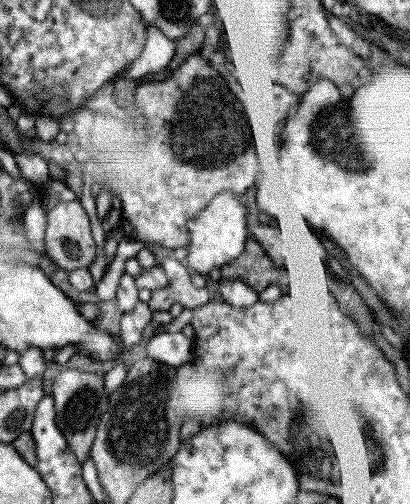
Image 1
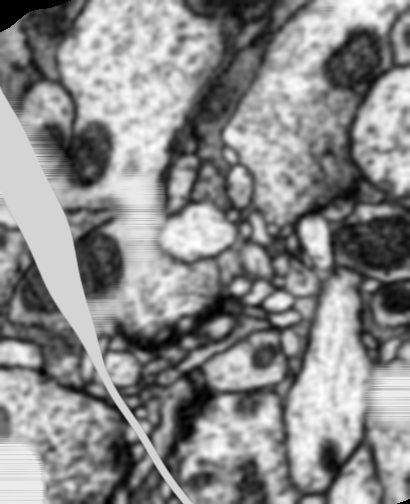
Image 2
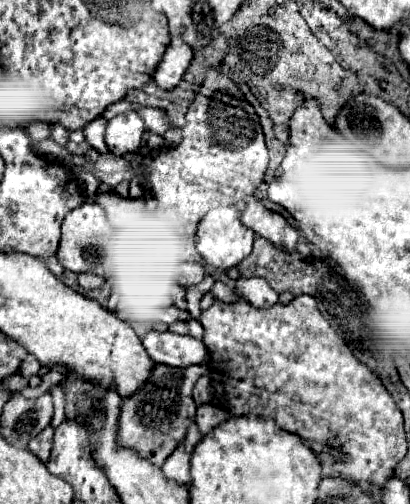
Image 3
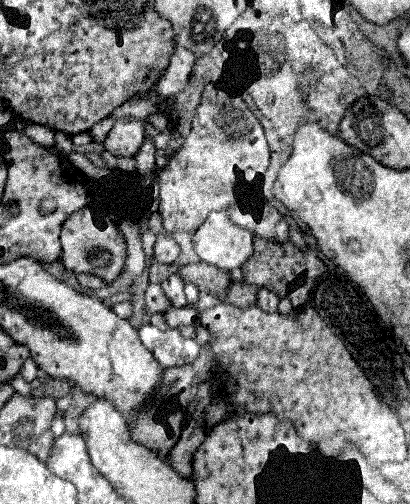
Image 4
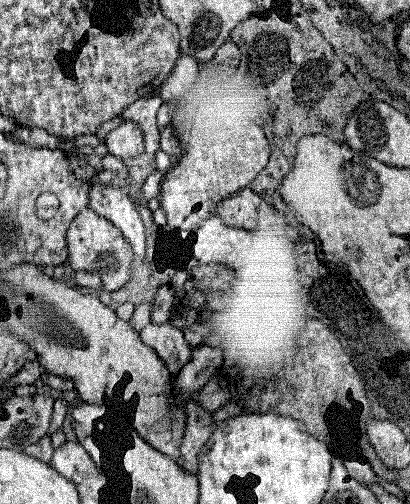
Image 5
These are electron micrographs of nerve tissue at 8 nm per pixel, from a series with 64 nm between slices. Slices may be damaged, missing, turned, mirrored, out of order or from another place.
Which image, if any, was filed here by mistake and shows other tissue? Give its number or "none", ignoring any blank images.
none

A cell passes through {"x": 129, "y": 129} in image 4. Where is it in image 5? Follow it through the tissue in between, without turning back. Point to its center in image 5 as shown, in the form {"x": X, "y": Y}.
{"x": 126, "y": 141}

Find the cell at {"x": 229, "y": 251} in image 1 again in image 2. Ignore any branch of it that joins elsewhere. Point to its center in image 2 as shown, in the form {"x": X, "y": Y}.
{"x": 200, "y": 230}

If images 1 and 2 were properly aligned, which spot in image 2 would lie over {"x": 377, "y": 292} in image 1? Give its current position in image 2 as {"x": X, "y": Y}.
{"x": 200, "y": 86}

